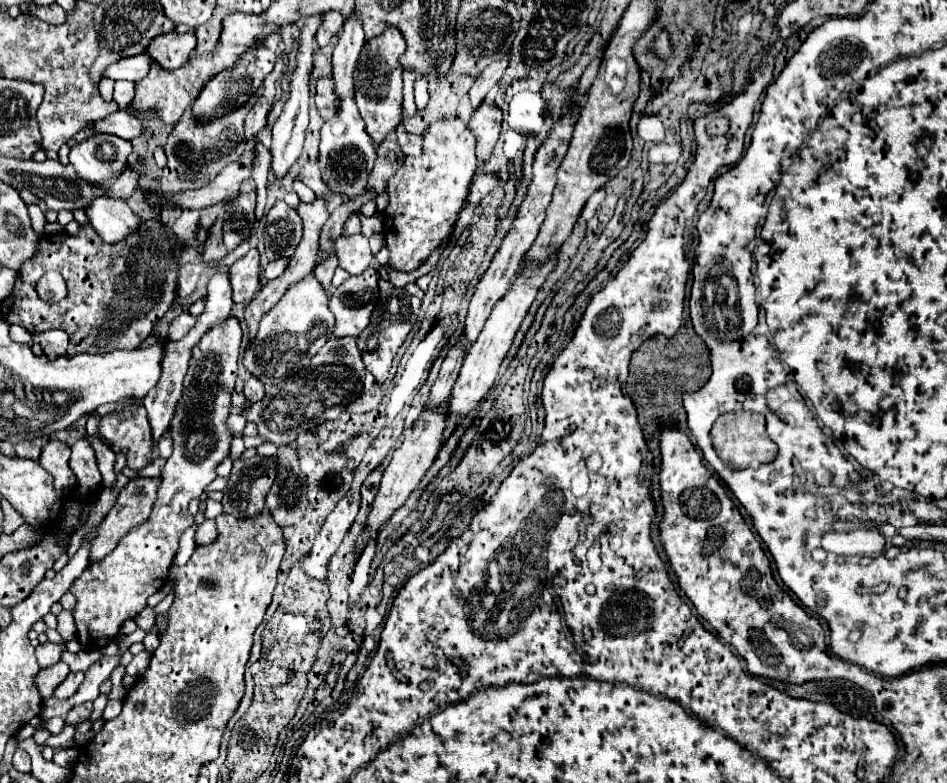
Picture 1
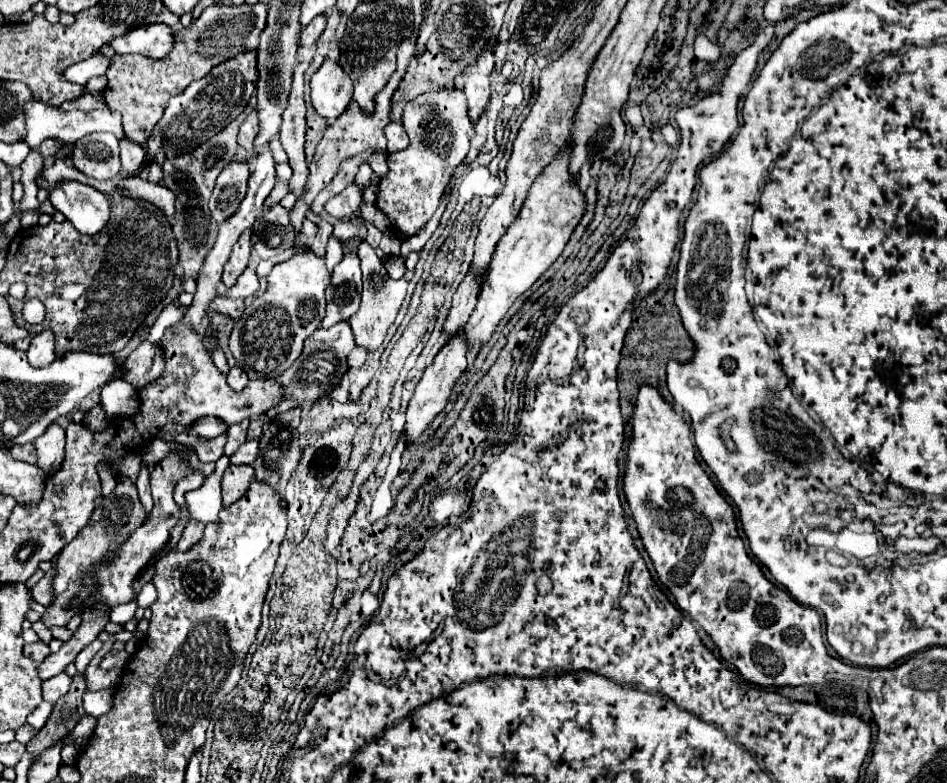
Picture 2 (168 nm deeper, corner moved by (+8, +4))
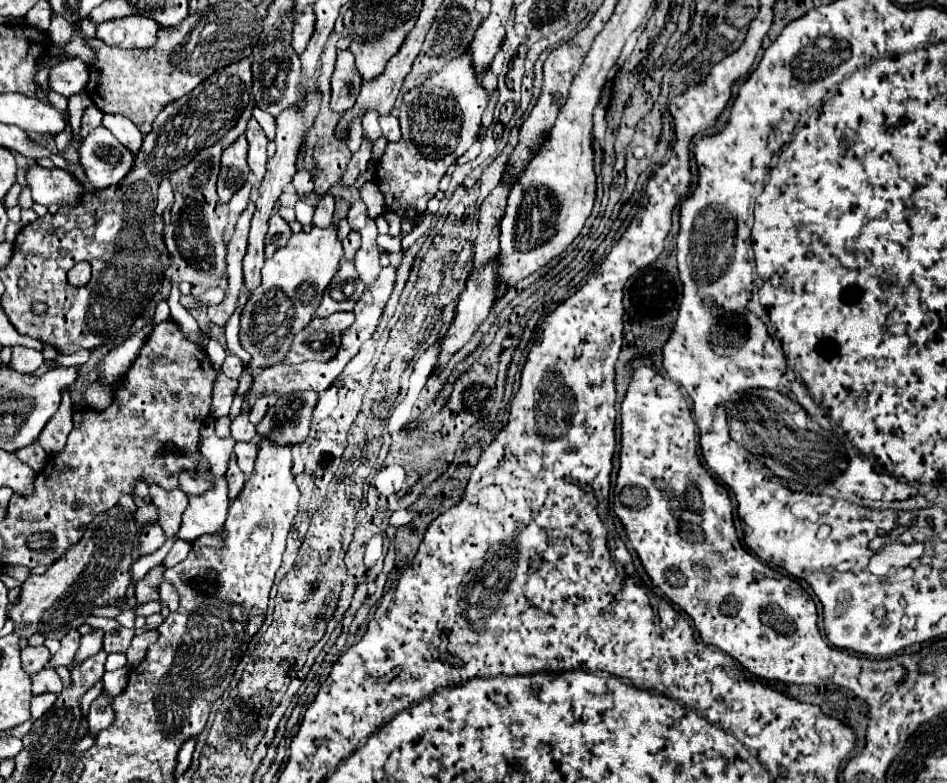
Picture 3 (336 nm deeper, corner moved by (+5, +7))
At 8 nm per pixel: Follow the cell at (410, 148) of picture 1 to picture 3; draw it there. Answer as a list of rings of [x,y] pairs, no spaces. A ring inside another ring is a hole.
[[[394,115],[380,117],[380,129],[382,129],[382,135],[384,135],[388,141],[400,141],[398,117],[394,117]]]

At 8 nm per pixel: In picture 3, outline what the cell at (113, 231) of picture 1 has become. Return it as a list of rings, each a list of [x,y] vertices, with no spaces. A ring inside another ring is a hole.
[[[34,165],[26,173],[28,187],[32,189],[32,199],[40,205],[58,205],[58,207],[78,207],[82,205],[82,197],[86,193],[86,185],[80,183],[66,169],[44,169]]]

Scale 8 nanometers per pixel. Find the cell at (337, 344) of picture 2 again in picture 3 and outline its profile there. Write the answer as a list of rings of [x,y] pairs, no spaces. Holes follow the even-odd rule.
[[[332,313],[326,319],[314,319],[296,335],[296,341],[288,353],[288,361],[332,361],[338,353],[344,331],[348,331],[352,323],[354,313]]]

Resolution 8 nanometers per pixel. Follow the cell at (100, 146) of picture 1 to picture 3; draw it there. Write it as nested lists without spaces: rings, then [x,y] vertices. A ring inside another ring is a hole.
[[[96,127],[88,137],[84,137],[78,155],[94,189],[118,185],[134,163],[134,155],[128,153],[128,149],[120,145],[106,127]]]

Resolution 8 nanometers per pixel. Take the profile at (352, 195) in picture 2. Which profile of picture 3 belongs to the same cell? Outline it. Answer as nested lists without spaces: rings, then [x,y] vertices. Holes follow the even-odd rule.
[[[364,139],[360,151],[352,155],[352,161],[350,161],[346,173],[344,173],[344,177],[340,179],[340,183],[338,183],[342,189],[348,189],[348,187],[352,187],[352,185],[358,181],[358,177],[366,171],[366,165],[368,165],[368,161],[370,161],[370,155],[372,155],[372,153],[370,153],[370,143]]]

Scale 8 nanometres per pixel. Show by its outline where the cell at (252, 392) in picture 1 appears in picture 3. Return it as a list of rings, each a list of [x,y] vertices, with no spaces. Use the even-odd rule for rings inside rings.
[[[228,355],[226,361],[224,361],[224,365],[222,365],[222,373],[226,377],[230,377],[230,379],[238,379],[242,375],[242,371],[244,371],[242,359],[238,359],[236,355]]]

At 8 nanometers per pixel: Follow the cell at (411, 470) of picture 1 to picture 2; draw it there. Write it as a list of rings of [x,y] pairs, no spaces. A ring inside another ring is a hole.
[[[461,332],[461,336],[453,336],[453,340],[449,340],[449,344],[443,344],[441,350],[437,352],[437,356],[433,358],[433,362],[425,368],[421,380],[415,386],[409,408],[407,408],[407,424],[405,424],[407,442],[415,442],[421,436],[421,432],[431,424],[431,420],[445,408],[445,402],[451,394],[455,378],[459,378],[467,368],[467,352],[469,352],[469,348],[465,348],[465,332]]]

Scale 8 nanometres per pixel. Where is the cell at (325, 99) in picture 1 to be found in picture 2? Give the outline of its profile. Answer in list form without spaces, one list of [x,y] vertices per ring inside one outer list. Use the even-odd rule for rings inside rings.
[[[325,60],[323,66],[311,78],[311,102],[313,108],[329,118],[339,118],[353,96],[353,84],[345,76],[343,68],[337,62]]]

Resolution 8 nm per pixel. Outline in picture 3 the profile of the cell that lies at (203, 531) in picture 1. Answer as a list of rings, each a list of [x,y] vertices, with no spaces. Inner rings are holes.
[[[178,539],[178,541],[174,541],[174,545],[172,545],[170,553],[166,555],[164,565],[166,565],[166,567],[172,567],[172,565],[176,565],[176,563],[184,561],[184,559],[188,557],[188,553],[190,553],[190,543],[188,543],[188,541],[184,541],[184,539]]]

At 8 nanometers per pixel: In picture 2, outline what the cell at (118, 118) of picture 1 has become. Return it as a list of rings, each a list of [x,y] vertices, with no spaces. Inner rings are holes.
[[[91,94],[79,96],[77,100],[69,100],[61,106],[47,106],[47,104],[41,104],[39,100],[31,100],[29,104],[25,104],[25,124],[27,124],[29,148],[37,148],[47,138],[55,138],[65,144],[73,144],[91,132],[111,132],[117,138],[123,138],[121,116],[115,116],[115,112],[109,110],[103,102],[93,100]]]

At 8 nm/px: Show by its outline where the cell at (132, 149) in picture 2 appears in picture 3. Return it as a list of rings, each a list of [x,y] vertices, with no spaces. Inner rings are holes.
[[[104,115],[104,121],[102,121],[104,127],[108,127],[114,137],[126,145],[126,149],[130,153],[138,153],[140,145],[142,145],[142,133],[136,129],[136,125],[132,121],[128,121],[124,115]]]

